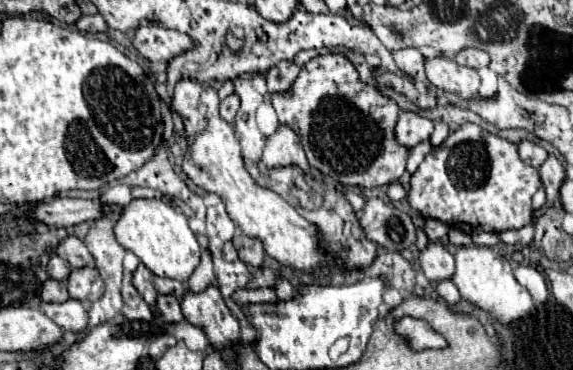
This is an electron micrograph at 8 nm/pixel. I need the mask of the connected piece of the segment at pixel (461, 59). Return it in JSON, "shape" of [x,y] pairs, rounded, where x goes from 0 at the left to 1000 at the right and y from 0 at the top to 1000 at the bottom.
{"shape":[[[808,132],[805,143],[798,143],[794,165],[801,176],[825,181],[825,186],[836,186],[836,181],[850,181],[853,176],[853,154],[839,132]]]}

